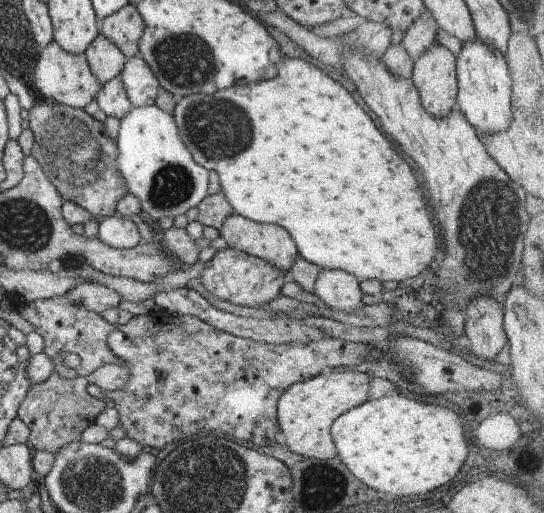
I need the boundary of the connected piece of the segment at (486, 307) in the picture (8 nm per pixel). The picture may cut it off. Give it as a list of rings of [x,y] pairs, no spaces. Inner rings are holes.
[[[483,295],[470,302],[464,309],[465,333],[472,345],[470,351],[478,359],[494,362],[507,343],[503,328],[504,304]]]

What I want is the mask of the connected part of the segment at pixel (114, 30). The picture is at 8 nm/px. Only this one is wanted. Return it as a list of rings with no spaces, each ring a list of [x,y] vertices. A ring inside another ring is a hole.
[[[129,3],[115,14],[99,22],[100,33],[113,43],[127,59],[139,55],[139,41],[145,25],[135,8]]]

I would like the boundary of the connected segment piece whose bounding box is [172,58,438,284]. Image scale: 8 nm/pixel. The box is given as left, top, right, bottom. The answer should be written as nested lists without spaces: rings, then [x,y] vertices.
[[[281,58],[275,65],[275,69],[276,76],[266,81],[232,86],[226,90],[218,90],[214,94],[192,94],[182,98],[176,104],[172,116],[182,143],[190,152],[196,165],[202,166],[208,172],[212,170],[218,174],[222,186],[221,192],[232,206],[233,213],[256,223],[284,226],[288,234],[294,238],[301,258],[320,270],[341,269],[347,274],[352,274],[359,282],[375,279],[383,284],[396,280],[400,282],[423,272],[436,256],[438,240],[436,240],[432,218],[426,210],[426,196],[422,196],[422,189],[418,187],[416,176],[406,160],[392,148],[392,144],[376,128],[372,118],[356,104],[348,90],[338,81],[335,82],[322,70],[300,58]]]

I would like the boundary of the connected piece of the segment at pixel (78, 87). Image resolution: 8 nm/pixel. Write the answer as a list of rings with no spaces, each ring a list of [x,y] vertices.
[[[54,40],[40,52],[33,87],[40,91],[47,101],[61,103],[74,109],[84,109],[92,100],[97,99],[101,86],[91,72],[84,53],[78,55],[66,53]]]

